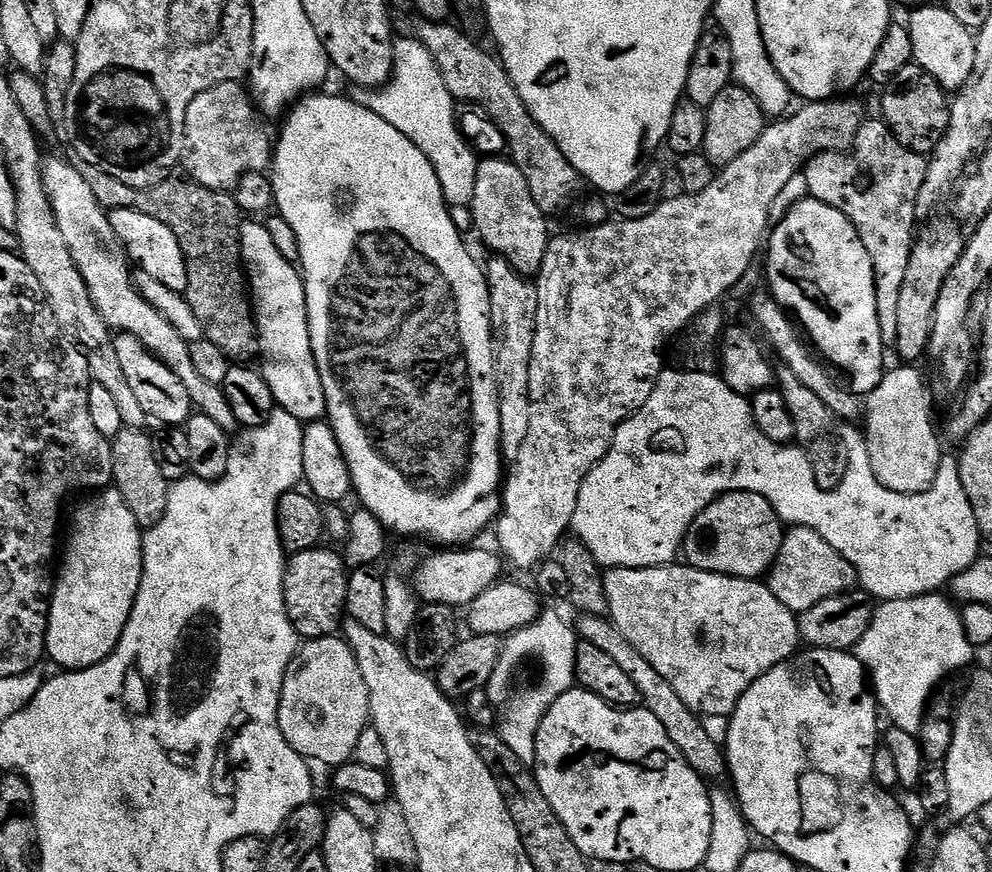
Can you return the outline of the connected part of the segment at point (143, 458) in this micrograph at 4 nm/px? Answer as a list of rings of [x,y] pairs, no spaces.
[[[125,428],[112,442],[112,484],[115,491],[126,498],[126,506],[130,506],[130,514],[140,523],[141,529],[147,530],[162,522],[162,514],[166,514],[168,489],[170,482],[158,467],[154,458],[152,436],[138,428]]]

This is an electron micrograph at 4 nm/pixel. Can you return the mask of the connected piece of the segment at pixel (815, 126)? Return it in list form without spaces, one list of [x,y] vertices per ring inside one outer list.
[[[852,98],[808,102],[800,106],[804,108],[798,109],[799,107],[797,107],[791,114],[773,119],[765,127],[758,142],[754,142],[754,146],[750,146],[750,150],[746,150],[746,154],[742,154],[742,158],[734,158],[734,162],[719,169],[716,179],[710,182],[710,186],[706,186],[706,190],[702,190],[702,194],[685,194],[682,198],[673,200],[663,199],[654,210],[654,214],[646,214],[646,218],[613,219],[602,225],[581,227],[581,232],[568,232],[565,236],[553,235],[549,239],[548,249],[542,258],[542,266],[534,280],[538,294],[538,318],[534,330],[534,350],[530,358],[530,430],[526,433],[526,442],[522,442],[522,450],[518,450],[518,458],[511,461],[510,471],[503,481],[500,514],[494,521],[496,540],[500,543],[498,551],[511,567],[513,564],[516,568],[535,569],[557,551],[558,545],[571,529],[578,494],[582,490],[582,482],[587,478],[588,472],[598,462],[602,462],[602,458],[606,458],[614,434],[623,420],[629,420],[638,410],[642,410],[642,406],[646,406],[646,398],[650,398],[650,394],[654,394],[654,386],[658,382],[661,372],[666,368],[665,352],[670,341],[679,336],[684,327],[699,312],[720,302],[720,299],[747,274],[748,267],[751,266],[752,259],[756,256],[756,251],[759,248],[761,251],[762,241],[769,231],[770,206],[773,205],[774,198],[778,197],[778,194],[784,189],[786,182],[794,175],[800,174],[804,165],[809,160],[813,160],[819,152],[847,153],[855,144],[857,134],[862,131],[866,113],[858,101],[848,99]]]

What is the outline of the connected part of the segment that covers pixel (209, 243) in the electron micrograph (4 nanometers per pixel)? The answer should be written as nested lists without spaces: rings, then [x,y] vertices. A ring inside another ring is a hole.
[[[76,160],[75,166],[106,210],[138,210],[142,214],[150,214],[150,218],[158,218],[162,226],[170,226],[170,230],[174,230],[188,271],[188,285],[183,295],[187,296],[190,310],[194,310],[205,337],[214,342],[214,346],[218,346],[229,361],[255,361],[260,351],[260,336],[256,333],[250,289],[240,259],[242,213],[235,195],[215,192],[191,178],[169,178],[150,190],[139,192],[102,174],[96,164]]]

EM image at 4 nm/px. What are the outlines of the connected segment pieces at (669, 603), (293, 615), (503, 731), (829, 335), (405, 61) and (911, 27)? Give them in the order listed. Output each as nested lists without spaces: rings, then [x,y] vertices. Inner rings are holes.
[[[684,562],[664,564],[660,568],[609,568],[603,573],[602,579],[608,603],[607,615],[612,623],[628,639],[630,646],[634,646],[634,650],[638,650],[638,654],[642,654],[642,658],[646,658],[646,662],[650,662],[650,666],[654,666],[654,670],[658,670],[658,674],[662,674],[662,678],[666,678],[666,682],[670,682],[670,686],[674,686],[678,698],[682,698],[682,702],[686,702],[686,706],[690,706],[690,710],[701,718],[705,716],[731,717],[742,694],[746,694],[746,690],[750,690],[750,686],[754,682],[758,682],[758,678],[762,678],[762,674],[766,674],[774,666],[791,660],[801,647],[800,621],[797,613],[782,606],[782,602],[778,602],[778,598],[774,598],[774,594],[768,589],[767,583],[760,580],[743,580],[733,576],[703,572]]]
[[[317,546],[310,550],[291,553],[284,566],[284,605],[286,614],[294,626],[297,637],[305,641],[317,640],[323,636],[334,636],[341,631],[346,619],[346,590],[348,589],[349,569],[346,567],[344,557],[339,551],[331,552],[325,546]]]
[[[548,610],[541,611],[529,628],[513,632],[503,641],[494,678],[490,678],[488,683],[488,697],[493,705],[498,706],[498,731],[502,742],[506,742],[511,753],[523,764],[535,765],[538,726],[542,726],[546,710],[550,710],[550,706],[554,706],[554,702],[558,702],[558,698],[562,698],[562,694],[573,687],[577,643],[578,637],[573,625],[567,624],[558,613]],[[523,660],[540,660],[540,684],[512,692],[516,671]]]
[[[811,198],[802,199],[771,229],[766,240],[766,252],[767,248],[767,291],[785,312],[794,317],[795,323],[810,341],[811,347],[833,369],[841,368],[848,375],[847,383],[851,391],[857,397],[868,397],[874,386],[878,386],[878,382],[882,382],[884,377],[886,346],[882,342],[882,330],[878,326],[874,266],[870,266],[870,254],[866,254],[866,246],[862,246],[862,238],[858,238],[858,230],[854,230],[850,218],[834,210],[834,206],[826,206],[826,202],[818,202]]]
[[[397,39],[392,49],[394,62],[388,83],[380,88],[357,91],[354,99],[356,103],[374,110],[378,118],[386,118],[394,130],[406,134],[406,138],[410,138],[410,142],[414,142],[414,146],[418,146],[418,150],[430,158],[430,166],[434,166],[434,174],[438,174],[444,200],[453,209],[467,209],[474,198],[478,156],[457,125],[457,105],[450,90],[446,90],[446,82],[442,82],[442,74],[434,58],[430,58],[430,50],[426,50],[420,40]]]
[[[944,6],[939,8],[917,8],[911,13],[911,16],[912,20],[907,21],[907,26],[910,38],[914,42],[913,61],[919,68],[925,68],[945,90],[960,89],[966,82],[966,78],[970,78],[970,70],[974,70],[976,38],[973,29],[962,26],[962,22],[958,22],[958,18],[954,18],[954,14],[950,14],[947,7]]]

